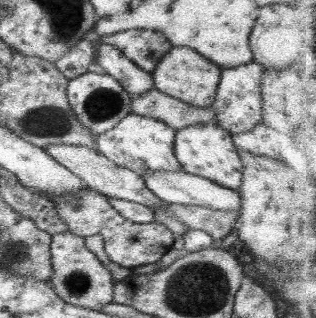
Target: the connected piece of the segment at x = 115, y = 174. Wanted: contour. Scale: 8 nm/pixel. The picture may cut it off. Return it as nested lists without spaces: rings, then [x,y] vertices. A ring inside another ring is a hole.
[[[46,145],[42,147],[43,151],[46,151],[57,163],[66,167],[71,173],[74,173],[82,179],[83,184],[87,188],[99,191],[99,193],[105,194],[108,197],[115,197],[115,199],[125,199],[125,201],[135,201],[135,203],[141,203],[141,205],[147,205],[154,211],[155,220],[159,221],[163,225],[169,228],[169,231],[173,233],[175,239],[183,237],[188,227],[179,219],[175,219],[170,215],[170,211],[166,209],[166,202],[159,199],[151,190],[147,189],[146,183],[143,178],[131,169],[117,165],[113,163],[107,156],[99,153],[96,149],[80,145]]]

